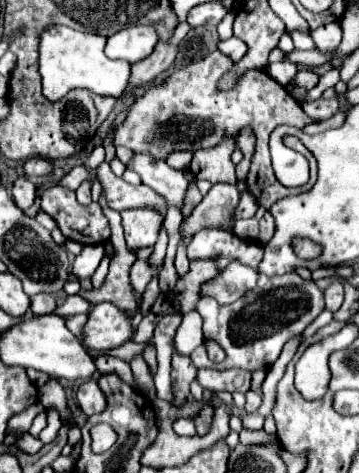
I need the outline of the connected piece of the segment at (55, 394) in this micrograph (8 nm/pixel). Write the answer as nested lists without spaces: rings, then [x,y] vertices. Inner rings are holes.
[[[50,378],[42,388],[40,388],[40,402],[46,406],[46,408],[56,408],[60,412],[60,416],[68,416],[70,410],[68,410],[68,404],[66,404],[66,394],[62,390],[62,386],[58,384],[58,380]]]

